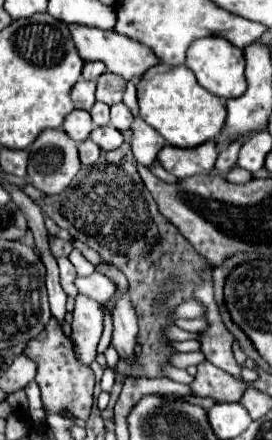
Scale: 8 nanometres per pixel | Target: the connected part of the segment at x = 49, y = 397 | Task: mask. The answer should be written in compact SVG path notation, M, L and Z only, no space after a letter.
M51 319L49 325L45 325L43 333L39 333L29 345L23 349L23 353L37 363L37 385L41 387L41 399L43 407L47 413L61 413L61 411L71 411L79 419L87 419L91 413L93 405L93 385L95 385L95 375L91 367L85 367L77 363L71 341L65 337L61 325L57 319Z

